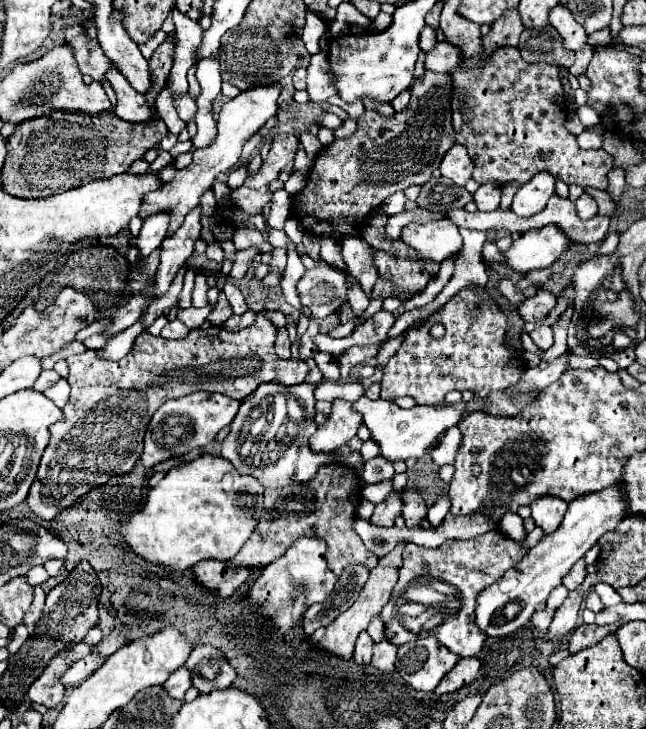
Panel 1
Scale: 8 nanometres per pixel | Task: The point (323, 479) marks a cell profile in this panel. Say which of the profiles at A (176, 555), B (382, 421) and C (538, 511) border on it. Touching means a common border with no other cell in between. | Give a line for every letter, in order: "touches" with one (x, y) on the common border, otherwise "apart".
A: touches (253, 528)
B: apart
C: apart

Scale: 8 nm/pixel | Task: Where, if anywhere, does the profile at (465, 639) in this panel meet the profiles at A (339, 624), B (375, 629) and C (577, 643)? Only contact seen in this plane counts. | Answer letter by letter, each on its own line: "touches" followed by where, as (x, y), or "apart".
A: touches (397, 580)
B: touches (383, 626)
C: apart

